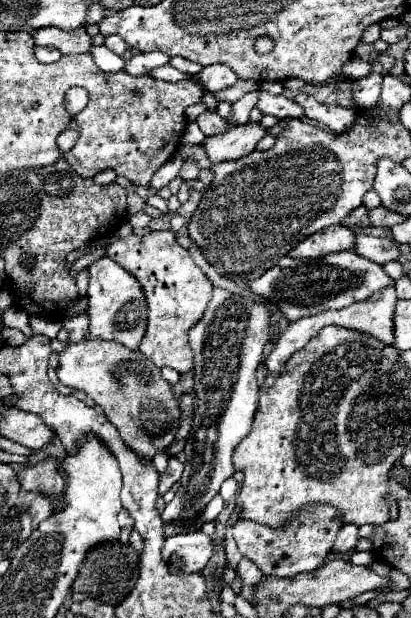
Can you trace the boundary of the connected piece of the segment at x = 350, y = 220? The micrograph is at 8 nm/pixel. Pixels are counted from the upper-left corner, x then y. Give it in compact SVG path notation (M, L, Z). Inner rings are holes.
M360 205L358 209L354 209L344 221L342 221L346 227L352 227L352 225L358 225L358 227L368 227L370 225L370 219L368 219L368 209L364 205Z

